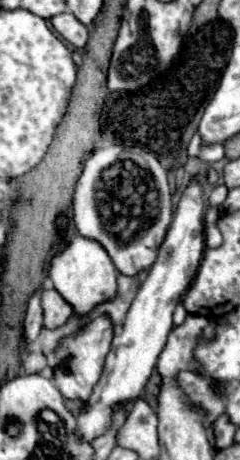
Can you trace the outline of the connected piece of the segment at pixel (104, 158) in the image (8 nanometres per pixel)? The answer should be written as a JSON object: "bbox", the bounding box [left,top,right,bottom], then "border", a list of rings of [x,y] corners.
{"bbox":[73,145,173,277],"border":[[[115,145],[115,147],[95,149],[93,155],[85,161],[83,173],[73,193],[75,227],[79,235],[97,241],[107,251],[107,255],[111,257],[113,265],[121,275],[135,277],[141,271],[153,267],[159,245],[163,243],[165,233],[171,225],[171,215],[173,215],[173,203],[171,203],[171,189],[167,183],[167,171],[149,151],[143,151],[139,147]]]}

